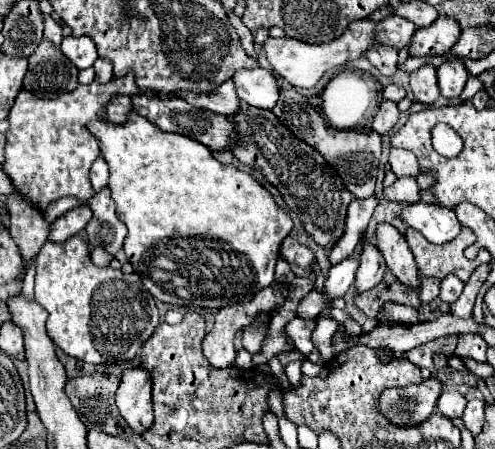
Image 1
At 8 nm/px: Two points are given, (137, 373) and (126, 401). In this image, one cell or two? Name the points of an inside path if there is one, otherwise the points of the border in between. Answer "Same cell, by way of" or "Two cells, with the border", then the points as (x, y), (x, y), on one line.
Same cell, by way of (132, 387)

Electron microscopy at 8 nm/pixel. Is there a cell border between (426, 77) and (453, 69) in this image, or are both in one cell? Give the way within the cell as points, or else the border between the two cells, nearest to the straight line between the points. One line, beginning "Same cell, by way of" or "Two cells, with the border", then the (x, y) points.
Two cells, with the border (436, 69), (440, 94)

